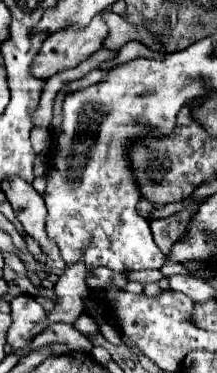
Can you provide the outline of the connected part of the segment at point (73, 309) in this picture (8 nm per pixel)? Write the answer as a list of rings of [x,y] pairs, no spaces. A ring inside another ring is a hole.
[[[83,260],[71,264],[63,270],[63,274],[59,276],[59,280],[55,284],[57,300],[53,304],[53,310],[49,310],[45,316],[43,330],[49,330],[57,322],[75,326],[77,318],[85,312],[85,298],[91,292],[85,282],[89,274],[91,274],[91,268],[87,268]]]

